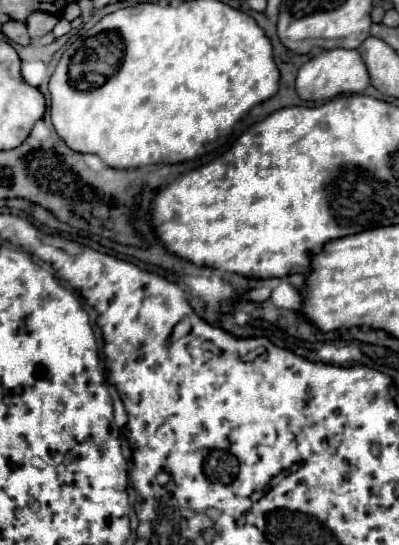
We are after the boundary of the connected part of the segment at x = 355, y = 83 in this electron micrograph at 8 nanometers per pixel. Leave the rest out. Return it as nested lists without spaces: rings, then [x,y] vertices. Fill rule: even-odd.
[[[320,50],[314,58],[310,58],[296,76],[296,92],[306,102],[322,102],[330,100],[338,94],[356,94],[362,92],[370,84],[368,70],[356,50]]]

